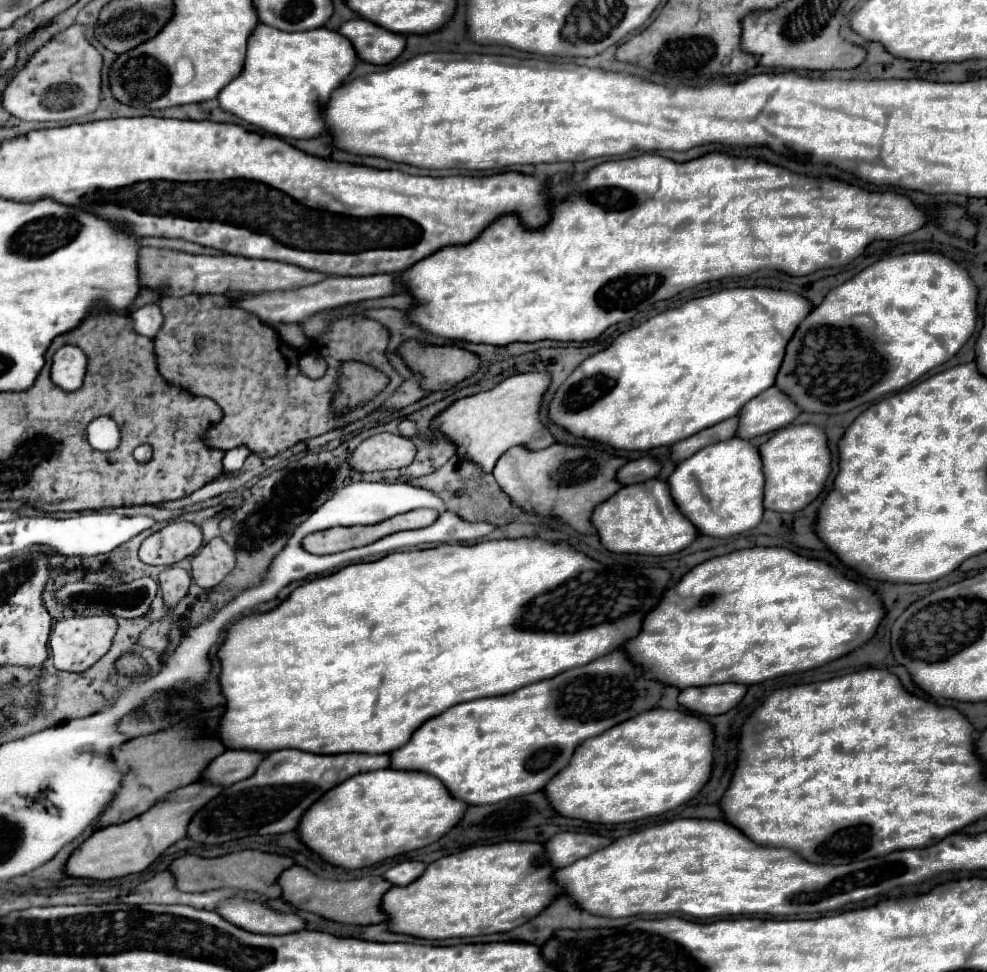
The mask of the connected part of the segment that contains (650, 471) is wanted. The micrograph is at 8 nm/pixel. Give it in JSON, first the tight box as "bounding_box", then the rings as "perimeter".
{"bounding_box":[618,456,660,484],"perimeter":[[[642,456],[638,460],[630,460],[618,472],[618,482],[622,484],[636,484],[646,482],[648,478],[656,478],[660,472],[660,462],[654,456]]]}

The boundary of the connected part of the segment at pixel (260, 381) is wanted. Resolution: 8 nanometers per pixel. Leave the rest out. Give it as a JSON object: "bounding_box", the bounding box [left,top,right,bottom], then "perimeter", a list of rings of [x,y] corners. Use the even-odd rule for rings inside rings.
{"bounding_box":[154,294,402,456],"perimeter":[[[188,294],[186,298],[164,296],[160,300],[160,308],[164,314],[164,328],[160,328],[160,330],[164,330],[166,336],[176,336],[172,340],[170,338],[164,340],[164,338],[160,338],[160,332],[158,332],[158,336],[154,338],[160,374],[166,378],[166,382],[170,382],[174,386],[182,386],[190,394],[212,398],[224,412],[222,422],[206,438],[208,446],[212,446],[212,448],[218,448],[218,446],[236,448],[240,444],[246,444],[252,452],[256,452],[260,456],[274,456],[278,452],[294,446],[300,440],[320,436],[328,430],[342,428],[358,418],[364,418],[366,414],[374,412],[402,382],[398,372],[388,364],[388,360],[384,356],[386,346],[388,346],[388,330],[382,328],[376,320],[364,318],[360,314],[340,318],[322,336],[322,344],[326,344],[326,346],[318,348],[318,352],[328,362],[328,372],[320,380],[310,380],[304,374],[300,374],[300,370],[298,370],[296,350],[292,346],[288,346],[284,340],[280,340],[278,332],[270,324],[264,324],[258,316],[236,308],[228,296],[222,296],[222,294],[214,294],[214,296],[212,294]],[[348,360],[364,362],[364,364],[384,372],[388,376],[390,384],[378,396],[374,396],[374,400],[368,400],[366,404],[350,408],[348,412],[340,414],[332,408],[332,402],[338,392],[340,368]]]}

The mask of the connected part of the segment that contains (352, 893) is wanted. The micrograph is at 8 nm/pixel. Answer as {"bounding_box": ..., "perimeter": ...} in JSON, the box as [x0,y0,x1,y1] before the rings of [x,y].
{"bounding_box":[278,866,394,924],"perimeter":[[[292,866],[282,872],[278,878],[282,886],[282,898],[298,906],[300,910],[316,912],[328,920],[334,922],[348,922],[348,924],[380,924],[388,920],[388,914],[382,910],[382,898],[384,894],[394,888],[384,876],[368,876],[368,878],[358,878],[358,880],[324,880],[312,874],[304,866]]]}

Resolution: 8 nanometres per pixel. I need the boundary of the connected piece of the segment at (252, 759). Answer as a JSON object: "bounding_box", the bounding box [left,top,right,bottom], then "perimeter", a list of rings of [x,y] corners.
{"bounding_box":[202,750,266,786],"perimeter":[[[226,750],[206,770],[206,776],[202,780],[206,782],[222,782],[224,786],[232,786],[238,780],[244,780],[258,770],[262,758],[266,758],[266,752],[258,750]]]}

